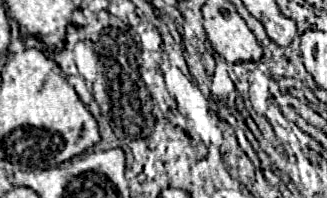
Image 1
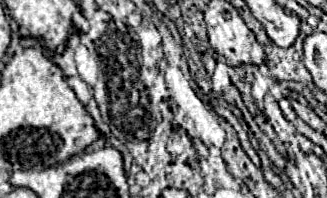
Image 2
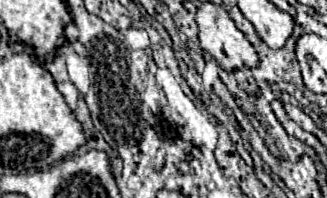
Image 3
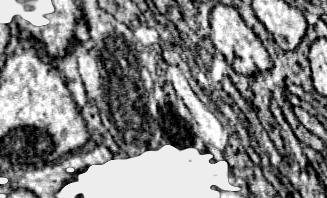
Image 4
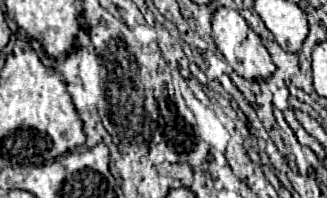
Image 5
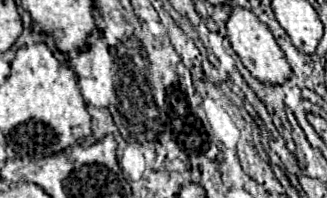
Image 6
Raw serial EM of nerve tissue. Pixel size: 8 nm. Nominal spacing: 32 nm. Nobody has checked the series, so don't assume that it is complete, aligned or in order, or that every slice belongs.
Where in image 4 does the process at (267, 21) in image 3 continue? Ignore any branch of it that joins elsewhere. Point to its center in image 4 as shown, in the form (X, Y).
(287, 26)

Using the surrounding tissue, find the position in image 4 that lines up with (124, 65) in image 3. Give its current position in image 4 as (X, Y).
(134, 63)

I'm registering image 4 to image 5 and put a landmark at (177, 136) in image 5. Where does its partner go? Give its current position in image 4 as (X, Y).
(177, 136)

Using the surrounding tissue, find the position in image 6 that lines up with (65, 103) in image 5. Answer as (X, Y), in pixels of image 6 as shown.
(76, 96)

